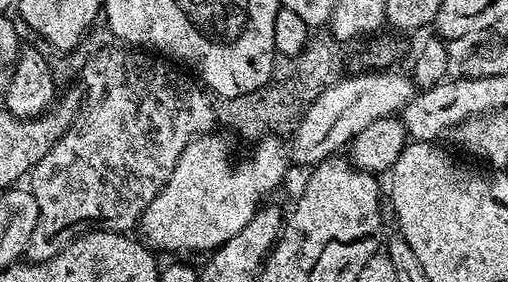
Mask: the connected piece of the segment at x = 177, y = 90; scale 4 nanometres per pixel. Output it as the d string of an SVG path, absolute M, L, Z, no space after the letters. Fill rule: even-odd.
M113 44L107 50L98 50L82 66L82 82L86 85L82 105L78 108L78 114L74 118L74 123L62 133L62 138L53 148L40 160L28 175L28 189L30 195L36 200L38 215L36 216L36 228L32 228L32 240L28 240L28 248L25 257L32 262L47 262L52 256L56 256L66 246L76 238L81 238L83 234L89 234L91 230L109 230L111 232L130 232L141 223L142 214L156 200L158 193L165 188L166 181L172 176L184 148L194 138L204 134L209 134L215 129L216 121L214 116L214 106L206 99L207 91L193 77L185 78L178 69L169 61L155 56L150 52L143 52L138 48L123 48L121 45Z

